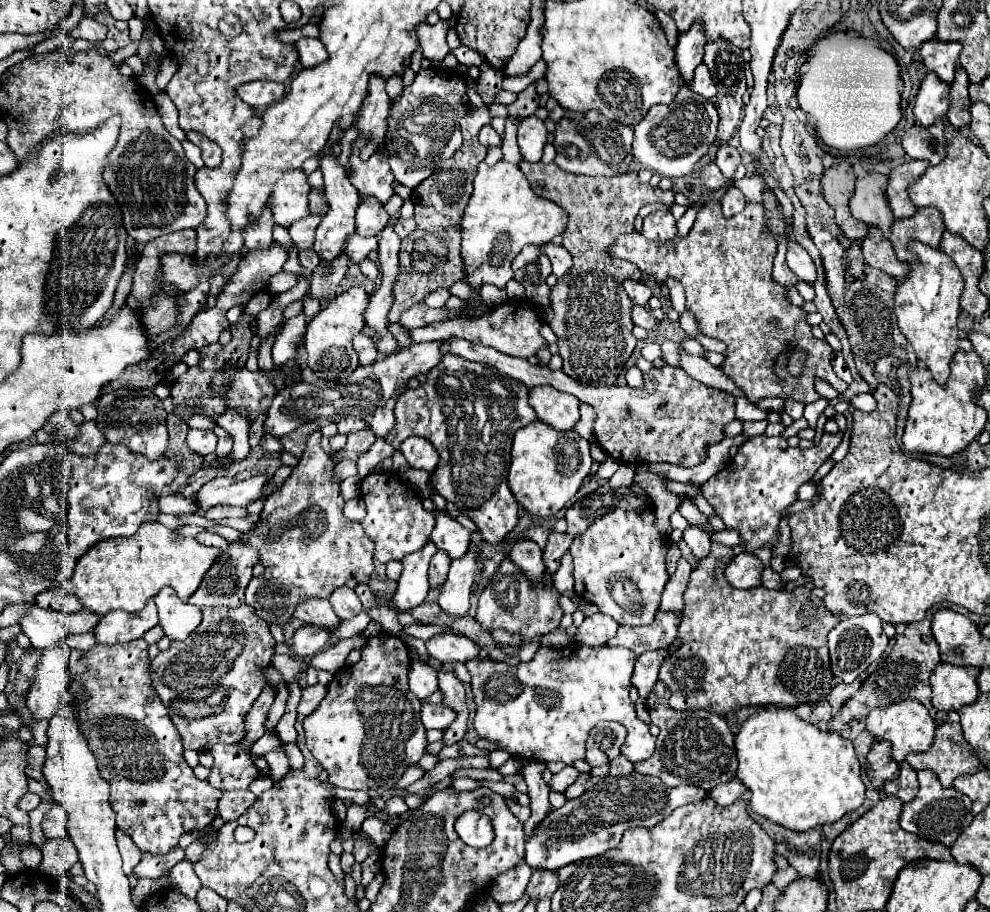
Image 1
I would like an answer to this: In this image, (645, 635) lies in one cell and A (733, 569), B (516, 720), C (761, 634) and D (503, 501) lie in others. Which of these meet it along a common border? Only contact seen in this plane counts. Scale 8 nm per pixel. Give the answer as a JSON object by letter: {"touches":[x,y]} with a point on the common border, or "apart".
{"A":"apart","B":{"touches":[623,647]},"C":{"touches":[678,624]},"D":"apart"}

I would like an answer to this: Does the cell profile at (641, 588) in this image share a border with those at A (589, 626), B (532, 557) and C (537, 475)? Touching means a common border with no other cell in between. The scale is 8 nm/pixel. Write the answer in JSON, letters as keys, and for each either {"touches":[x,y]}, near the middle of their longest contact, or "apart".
{"A":{"touches":[610,617]},"B":"apart","C":"apart"}

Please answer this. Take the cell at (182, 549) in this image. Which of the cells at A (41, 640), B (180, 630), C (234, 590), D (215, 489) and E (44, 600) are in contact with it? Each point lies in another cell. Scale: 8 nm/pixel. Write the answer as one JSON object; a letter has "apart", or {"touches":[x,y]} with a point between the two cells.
{"A":{"touches":[92,611]},"B":{"touches":[174,591]},"C":{"touches":[204,574]},"D":"apart","E":{"touches":[74,595]}}

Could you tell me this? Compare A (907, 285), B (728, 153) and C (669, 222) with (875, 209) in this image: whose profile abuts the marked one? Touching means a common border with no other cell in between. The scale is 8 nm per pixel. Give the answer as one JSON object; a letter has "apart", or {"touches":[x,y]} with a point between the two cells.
{"A":"apart","B":"apart","C":"apart"}

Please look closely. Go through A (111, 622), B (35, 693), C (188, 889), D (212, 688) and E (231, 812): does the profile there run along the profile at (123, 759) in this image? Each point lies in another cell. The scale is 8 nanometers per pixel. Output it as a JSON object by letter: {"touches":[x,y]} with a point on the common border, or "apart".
{"A":{"touches":[118,643]},"B":{"touches":[67,664]},"C":{"touches":[176,864]},"D":{"touches":[164,707]},"E":{"touches":[218,803]}}

